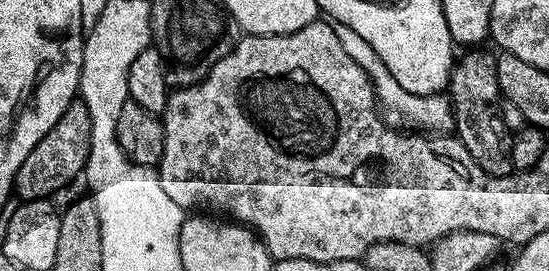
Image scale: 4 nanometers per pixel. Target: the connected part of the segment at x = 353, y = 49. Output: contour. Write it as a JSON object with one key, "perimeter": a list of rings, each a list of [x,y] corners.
{"perimeter":[[[336,24],[335,30],[338,34],[338,42],[342,42],[342,50],[346,50],[346,54],[350,54],[350,58],[354,58],[354,62],[358,62],[358,66],[362,66],[362,70],[370,78],[372,87],[376,90],[379,107],[389,124],[403,126],[408,130],[419,130],[424,134],[448,134],[455,129],[452,101],[447,95],[419,96],[410,94],[410,90],[402,90],[402,86],[398,86],[394,74],[390,74],[390,70],[386,70],[386,62],[382,62],[382,58],[378,58],[378,54],[374,54],[373,48],[360,35],[354,34],[354,30],[350,30],[350,26]]]}

